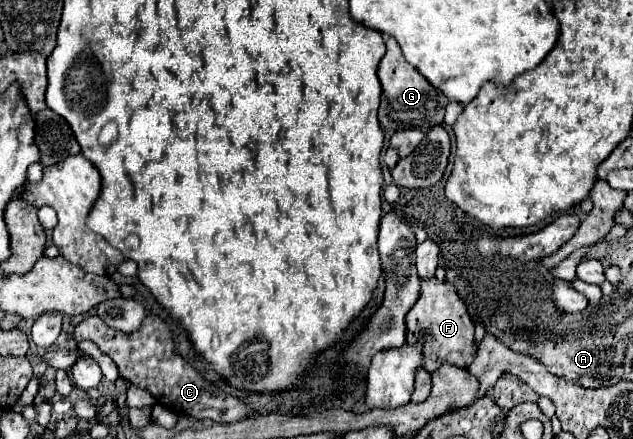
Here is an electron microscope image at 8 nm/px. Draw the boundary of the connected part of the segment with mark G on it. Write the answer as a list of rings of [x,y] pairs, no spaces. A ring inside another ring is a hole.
[[[393,36],[385,38],[387,52],[379,64],[379,80],[381,80],[381,104],[379,104],[379,122],[383,128],[389,130],[405,130],[405,128],[421,128],[429,130],[435,124],[443,122],[445,108],[449,100],[433,86],[403,58],[401,48]]]

